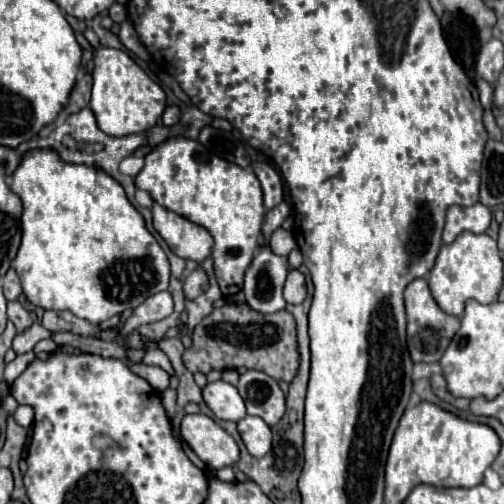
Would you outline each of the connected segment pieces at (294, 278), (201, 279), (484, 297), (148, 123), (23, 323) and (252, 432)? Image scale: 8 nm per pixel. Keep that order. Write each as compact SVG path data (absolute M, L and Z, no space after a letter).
M290 269L286 283L284 283L284 299L286 303L302 303L306 297L306 281L298 269Z
M198 267L184 279L184 295L188 299L194 299L200 293L204 293L204 289L208 289L208 275L204 269Z
M460 233L452 243L440 247L436 265L428 275L428 285L432 287L432 297L440 303L440 309L456 317L464 313L464 303L468 299L476 299L480 303L496 301L498 291L502 289L502 253L498 251L496 241L486 233Z
M100 47L94 53L94 71L92 71L92 99L90 109L96 115L98 127L112 135L124 137L132 133L142 133L156 125L158 117L166 109L166 93L156 85L124 51Z
M10 301L10 303L8 303L8 319L16 325L18 331L24 331L24 329L28 329L28 327L32 325L32 317L30 317L30 313L22 307L20 301Z
M246 415L244 419L238 421L238 433L240 433L246 449L254 457L264 457L272 447L270 427L262 419Z

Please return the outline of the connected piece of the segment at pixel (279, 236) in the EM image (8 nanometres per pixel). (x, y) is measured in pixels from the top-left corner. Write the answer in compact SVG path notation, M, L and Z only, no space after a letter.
M276 229L274 233L272 233L272 237L270 237L270 249L276 253L276 255L288 255L292 249L296 247L296 241L294 241L294 237L292 237L292 233L290 231L286 231L286 229Z

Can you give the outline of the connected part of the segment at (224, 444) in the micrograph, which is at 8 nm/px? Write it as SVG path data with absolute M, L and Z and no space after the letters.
M202 413L184 415L180 433L210 471L232 467L240 459L238 443L220 425Z

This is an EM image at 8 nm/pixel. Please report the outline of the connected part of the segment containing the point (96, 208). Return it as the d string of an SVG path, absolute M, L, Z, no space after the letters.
M32 149L26 151L22 155L20 165L16 167L16 171L12 173L12 183L10 183L12 191L16 195L20 195L22 199L22 243L18 249L18 255L12 261L12 267L16 269L16 273L20 275L22 281L22 289L24 295L28 297L28 301L36 307L42 309L56 309L56 311L72 311L76 317L88 319L90 323L102 323L104 319L110 319L114 315L120 315L126 309L136 309L140 303L144 303L150 295L160 293L164 289L168 289L168 279L170 279L170 265L166 259L166 253L162 251L162 247L158 245L158 241L152 237L152 233L146 229L144 217L134 209L134 205L126 199L124 189L120 187L120 183L116 183L108 173L104 173L100 167L96 165L76 165L76 163L66 163L60 159L60 155L54 149Z

